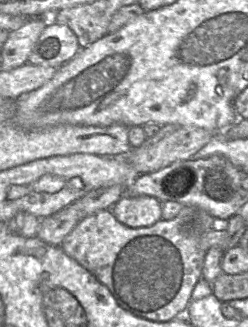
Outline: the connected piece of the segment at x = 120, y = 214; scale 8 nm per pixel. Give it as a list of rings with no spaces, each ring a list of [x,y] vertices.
[[[124,194],[109,210],[120,223],[131,228],[149,227],[162,219],[162,203],[146,195]]]

